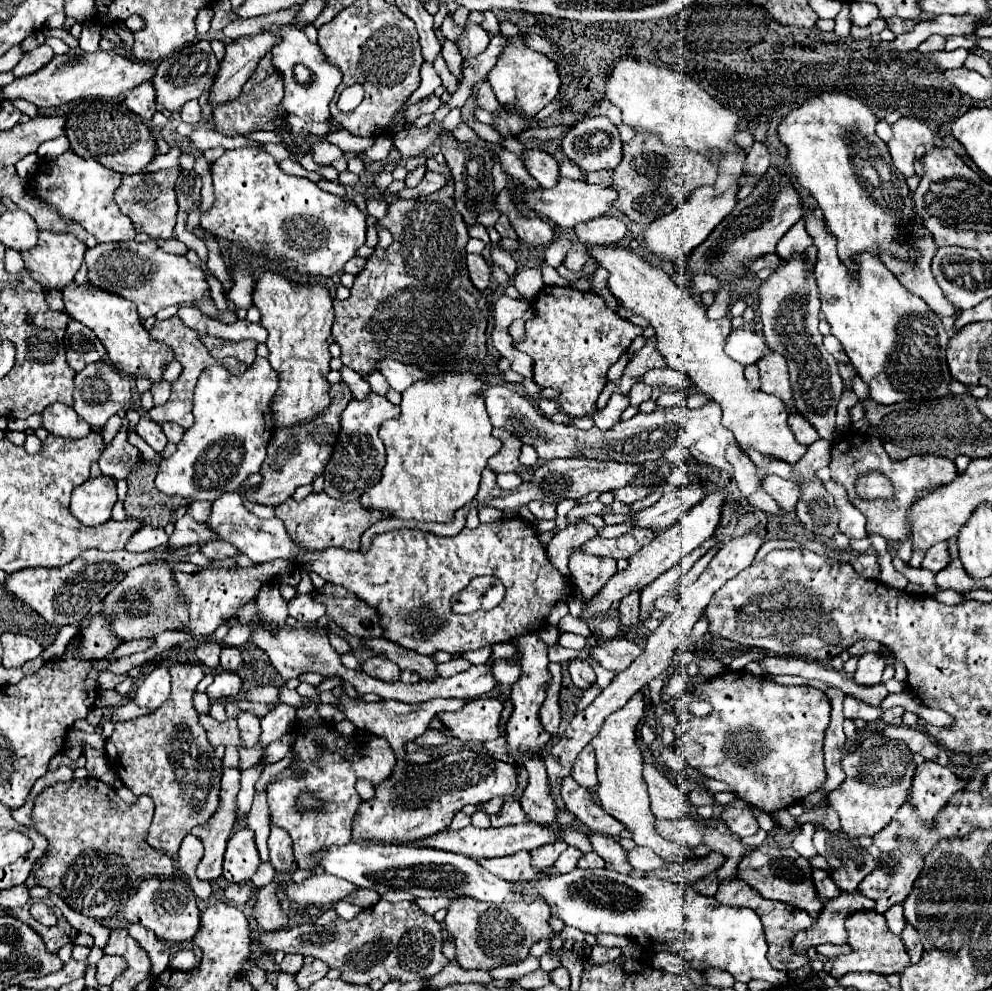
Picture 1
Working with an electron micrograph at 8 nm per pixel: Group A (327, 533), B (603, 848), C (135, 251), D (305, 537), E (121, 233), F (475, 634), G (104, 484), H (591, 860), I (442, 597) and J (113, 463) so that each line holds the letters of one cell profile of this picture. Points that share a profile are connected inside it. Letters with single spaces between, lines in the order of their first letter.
A D
B
C
E
F I
G
H
J

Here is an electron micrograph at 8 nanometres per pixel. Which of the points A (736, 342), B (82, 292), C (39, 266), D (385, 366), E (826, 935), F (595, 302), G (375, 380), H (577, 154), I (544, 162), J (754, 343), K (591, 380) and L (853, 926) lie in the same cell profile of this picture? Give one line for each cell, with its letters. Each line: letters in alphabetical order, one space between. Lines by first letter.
A J
B
C
D
E
F K
G
H
I
L

